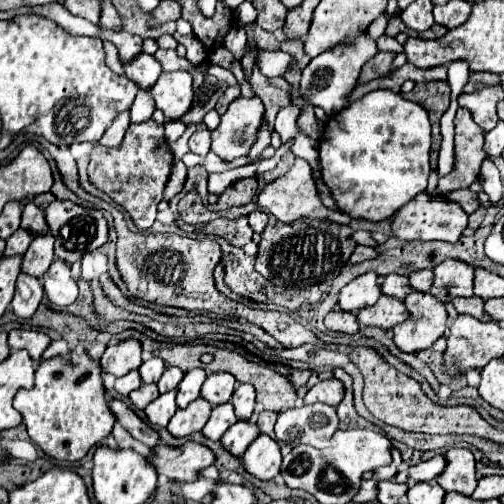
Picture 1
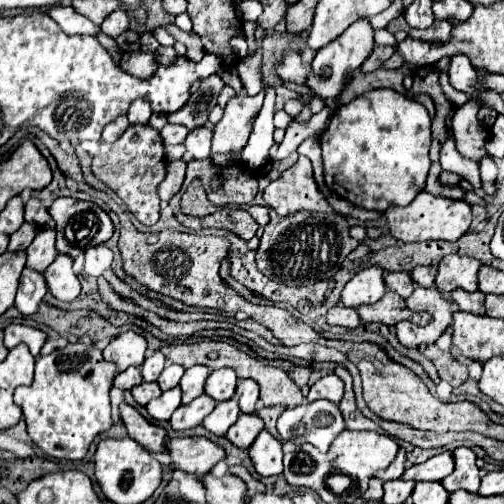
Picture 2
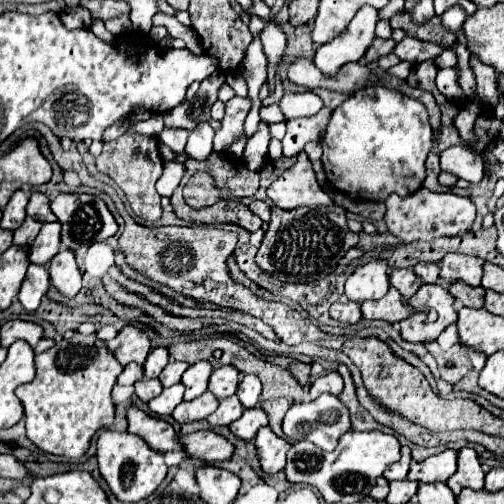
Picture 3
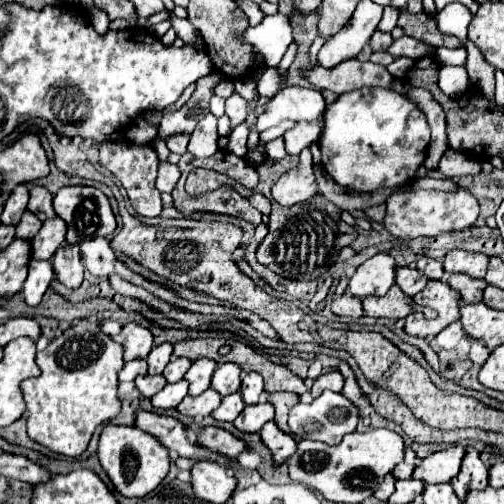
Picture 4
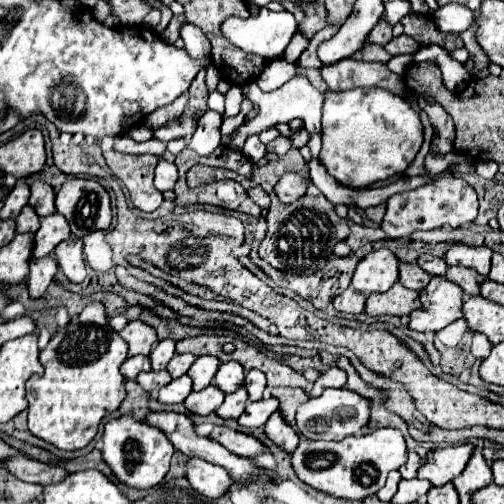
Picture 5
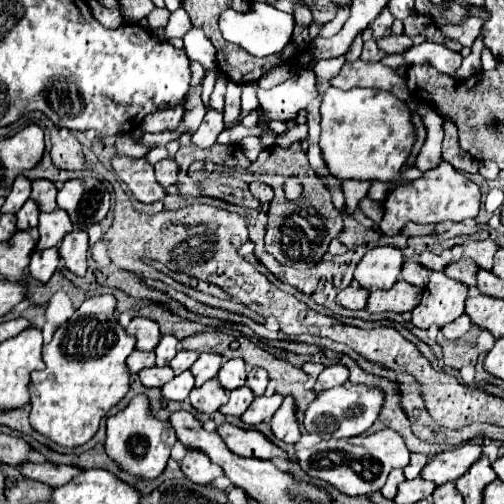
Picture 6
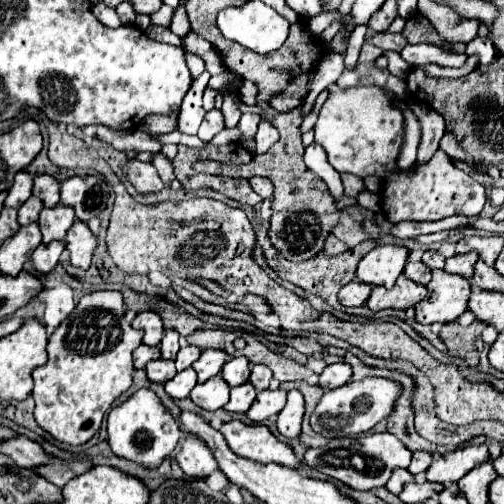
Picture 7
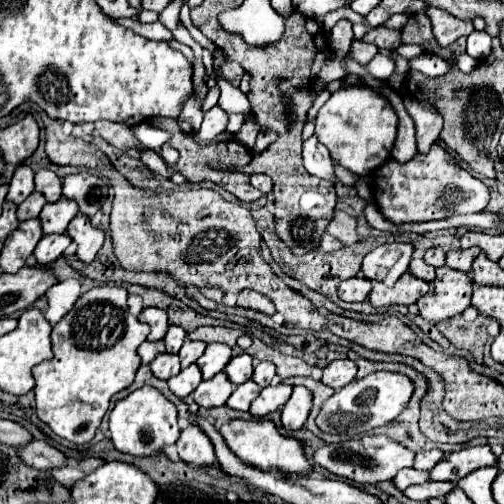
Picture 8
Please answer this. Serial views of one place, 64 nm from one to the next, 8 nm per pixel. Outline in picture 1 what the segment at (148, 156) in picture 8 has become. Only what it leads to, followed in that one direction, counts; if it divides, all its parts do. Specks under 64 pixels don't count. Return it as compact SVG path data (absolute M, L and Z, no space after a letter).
M176 160L174 168L172 168L172 176L170 176L170 180L168 180L166 188L164 188L164 192L166 192L164 200L172 200L182 190L184 182L186 182L186 166L180 160Z

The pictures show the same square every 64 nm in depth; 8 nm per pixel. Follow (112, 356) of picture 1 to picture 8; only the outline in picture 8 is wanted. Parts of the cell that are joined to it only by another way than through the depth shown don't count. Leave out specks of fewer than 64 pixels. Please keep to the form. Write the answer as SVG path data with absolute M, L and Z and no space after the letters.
M144 308L138 314L138 320L150 326L150 334L148 334L146 340L156 342L156 340L164 338L164 334L168 330L168 318L166 318L164 310L160 310L160 308Z

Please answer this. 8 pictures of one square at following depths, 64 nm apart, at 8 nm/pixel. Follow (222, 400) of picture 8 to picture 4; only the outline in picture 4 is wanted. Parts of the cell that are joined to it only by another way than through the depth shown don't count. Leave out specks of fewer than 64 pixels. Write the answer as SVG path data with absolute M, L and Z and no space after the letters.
M208 388L200 396L186 396L182 400L182 404L178 406L178 412L182 416L190 416L190 418L204 418L204 416L210 416L210 412L218 404L220 404L220 394L218 392L212 392Z

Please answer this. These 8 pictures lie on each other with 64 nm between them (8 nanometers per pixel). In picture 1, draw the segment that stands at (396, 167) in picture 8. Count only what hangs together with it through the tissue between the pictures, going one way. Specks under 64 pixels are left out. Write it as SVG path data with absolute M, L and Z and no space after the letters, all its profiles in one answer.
M418 194L414 200L410 200L396 216L392 218L392 234L400 240L444 240L454 244L462 230L468 224L468 214L462 210L460 204L444 200L444 198L430 198L428 194Z

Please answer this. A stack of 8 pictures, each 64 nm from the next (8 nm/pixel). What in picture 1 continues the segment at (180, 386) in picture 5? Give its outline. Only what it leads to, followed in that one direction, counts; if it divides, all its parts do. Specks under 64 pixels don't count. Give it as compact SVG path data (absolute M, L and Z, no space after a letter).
M176 390L158 396L152 404L148 404L144 408L148 422L154 426L160 426L160 428L166 428L168 420L174 416L174 412L176 412Z

